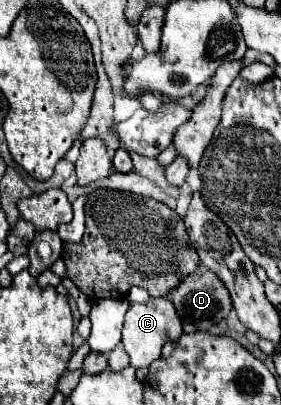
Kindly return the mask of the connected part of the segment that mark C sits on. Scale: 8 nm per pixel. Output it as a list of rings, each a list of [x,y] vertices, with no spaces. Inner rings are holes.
[[[150,299],[148,303],[133,303],[125,315],[122,343],[134,367],[150,367],[160,357],[160,349],[166,341],[176,341],[182,335],[182,323],[174,305],[168,299]]]

